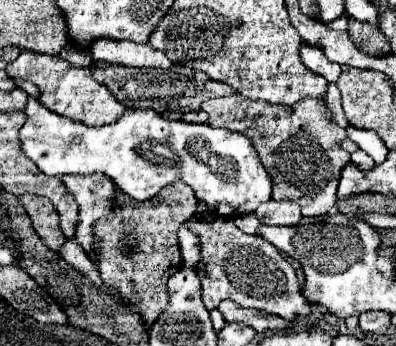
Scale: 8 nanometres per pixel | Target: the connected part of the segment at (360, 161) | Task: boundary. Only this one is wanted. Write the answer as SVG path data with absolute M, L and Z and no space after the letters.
M356 151L356 153L352 153L352 163L362 171L362 173L366 173L366 171L370 171L370 167L374 167L374 161L372 161L372 157L368 157L364 151Z

